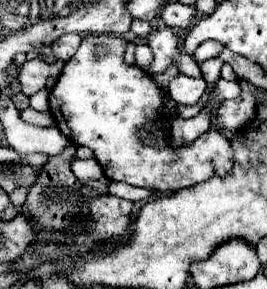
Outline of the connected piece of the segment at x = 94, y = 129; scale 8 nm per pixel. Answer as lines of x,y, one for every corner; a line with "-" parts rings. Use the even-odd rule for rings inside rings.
115,35
83,37
77,53
65,63
49,95
49,109
61,133
71,143
93,149
95,159
111,181
125,181
135,187
169,193
207,181
213,175
225,175
233,165
231,145
215,127
181,149
175,149
171,139
155,141
153,145
137,141
137,129
157,119
157,109
165,93
153,83
147,71
121,59
125,47
127,41
-
95,45
105,45
107,53
95,57
91,53

